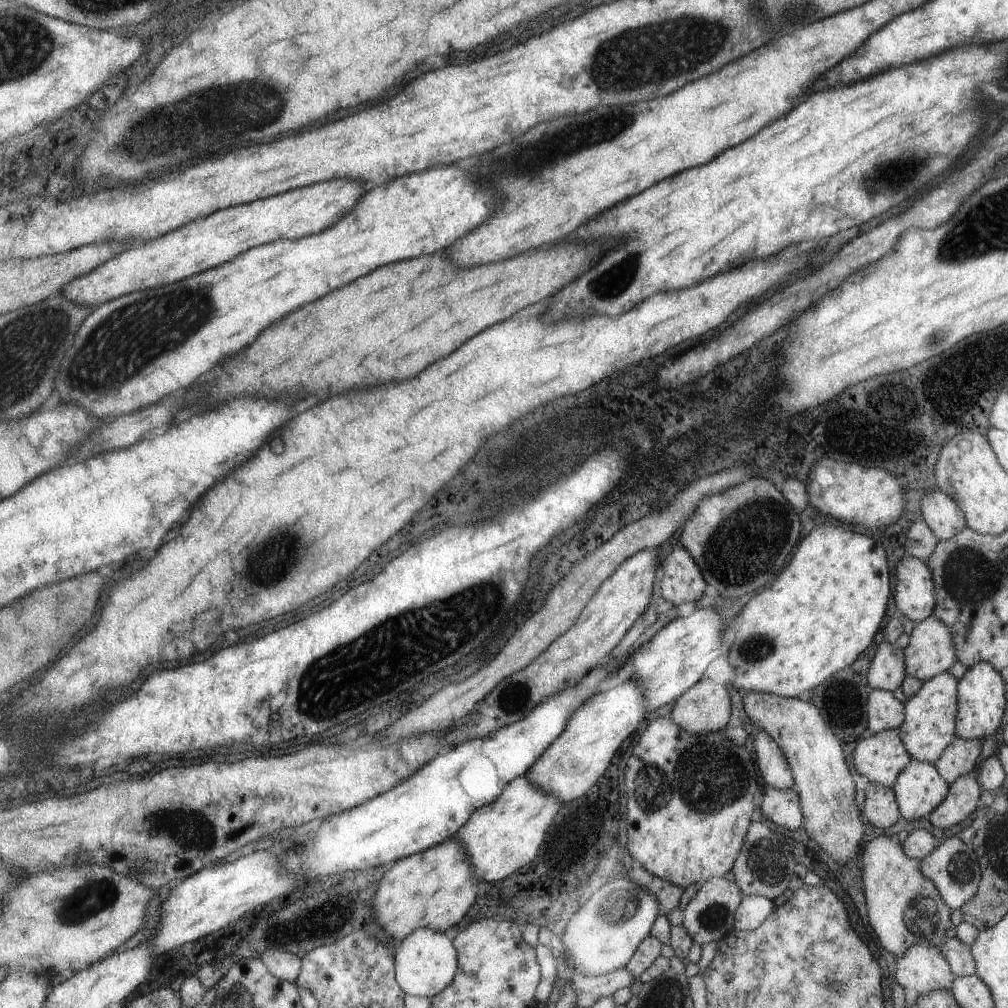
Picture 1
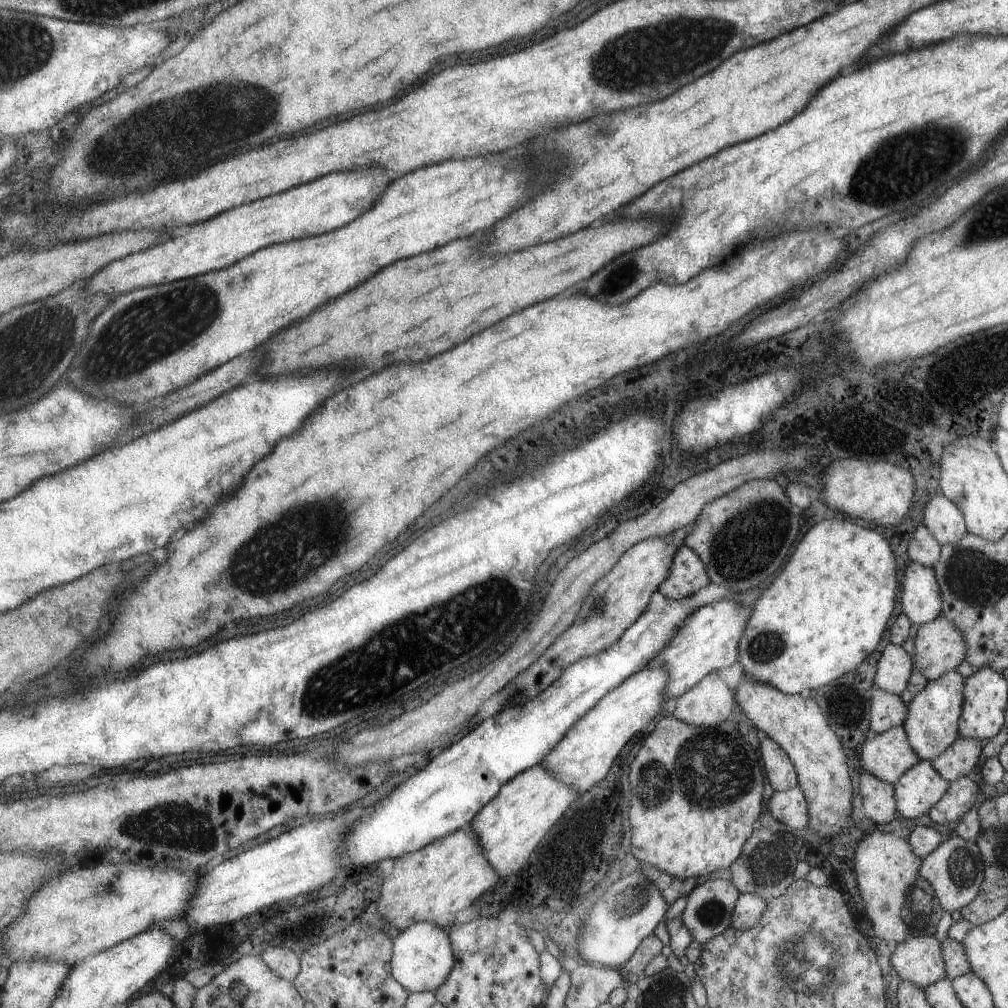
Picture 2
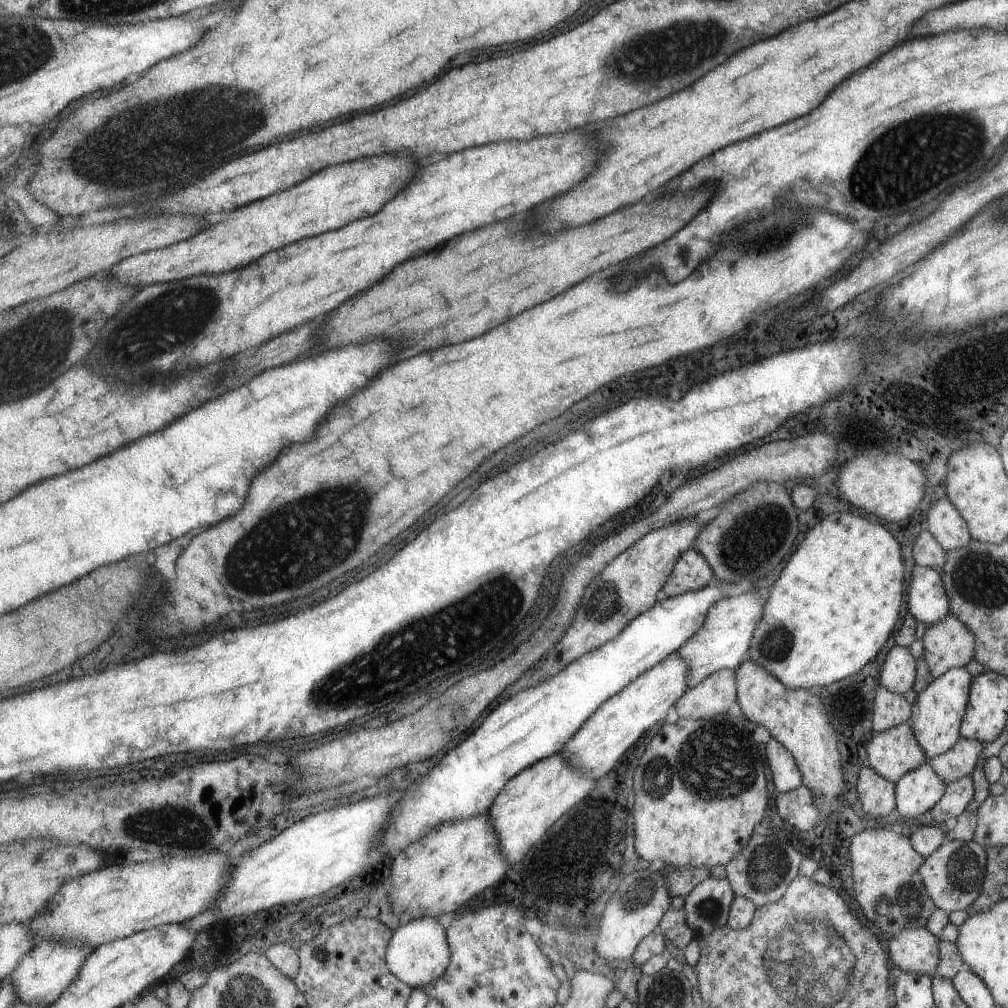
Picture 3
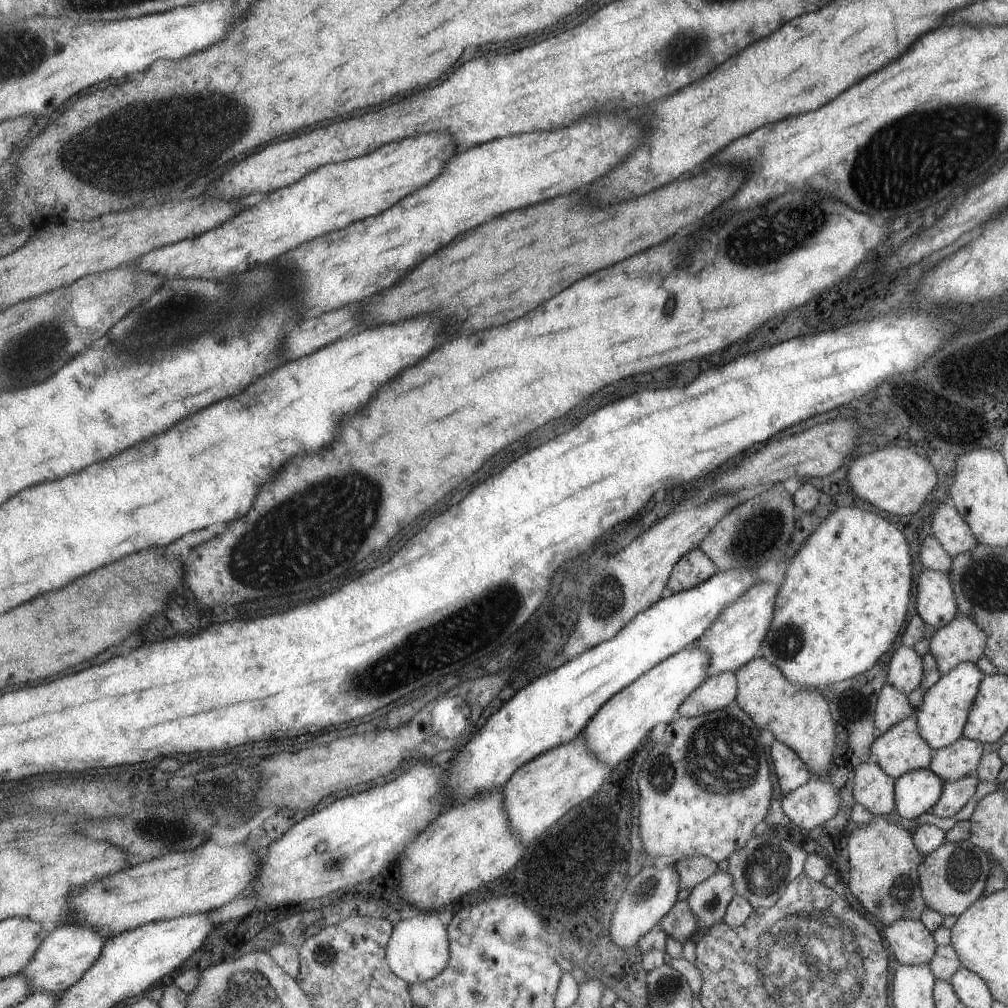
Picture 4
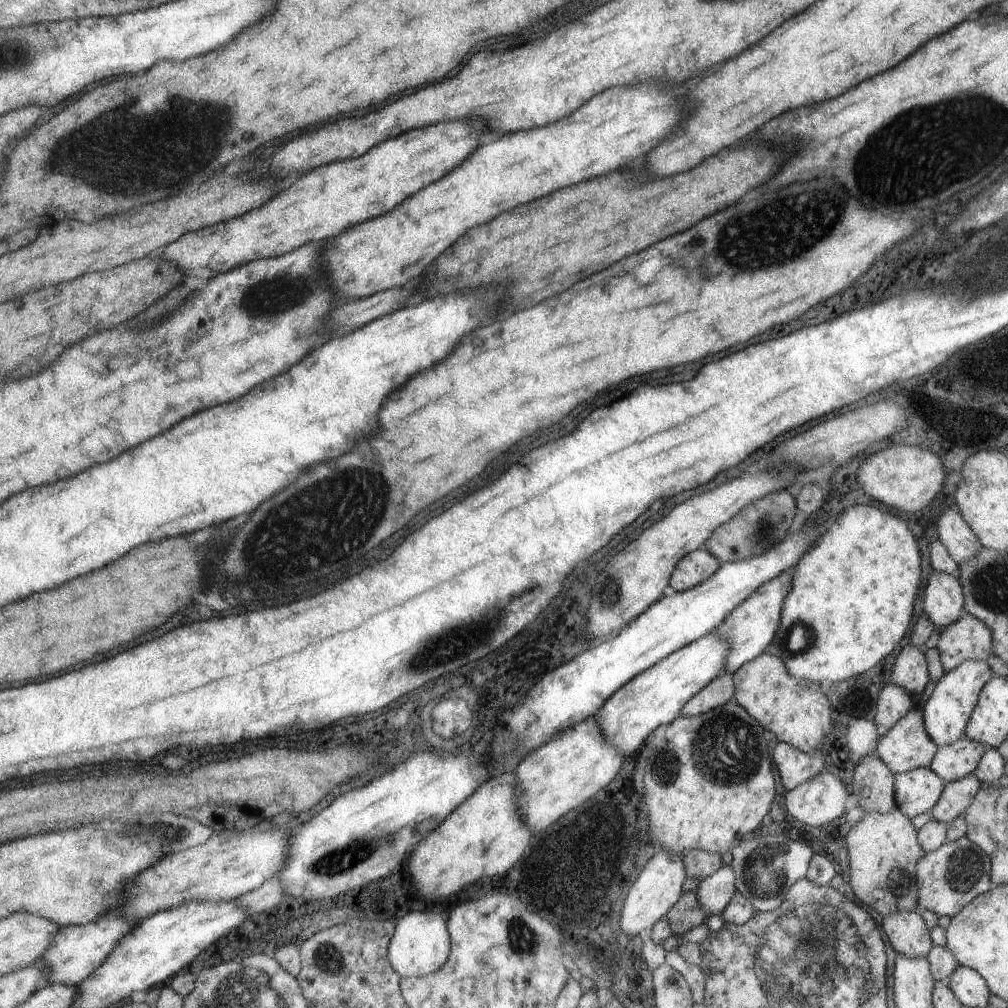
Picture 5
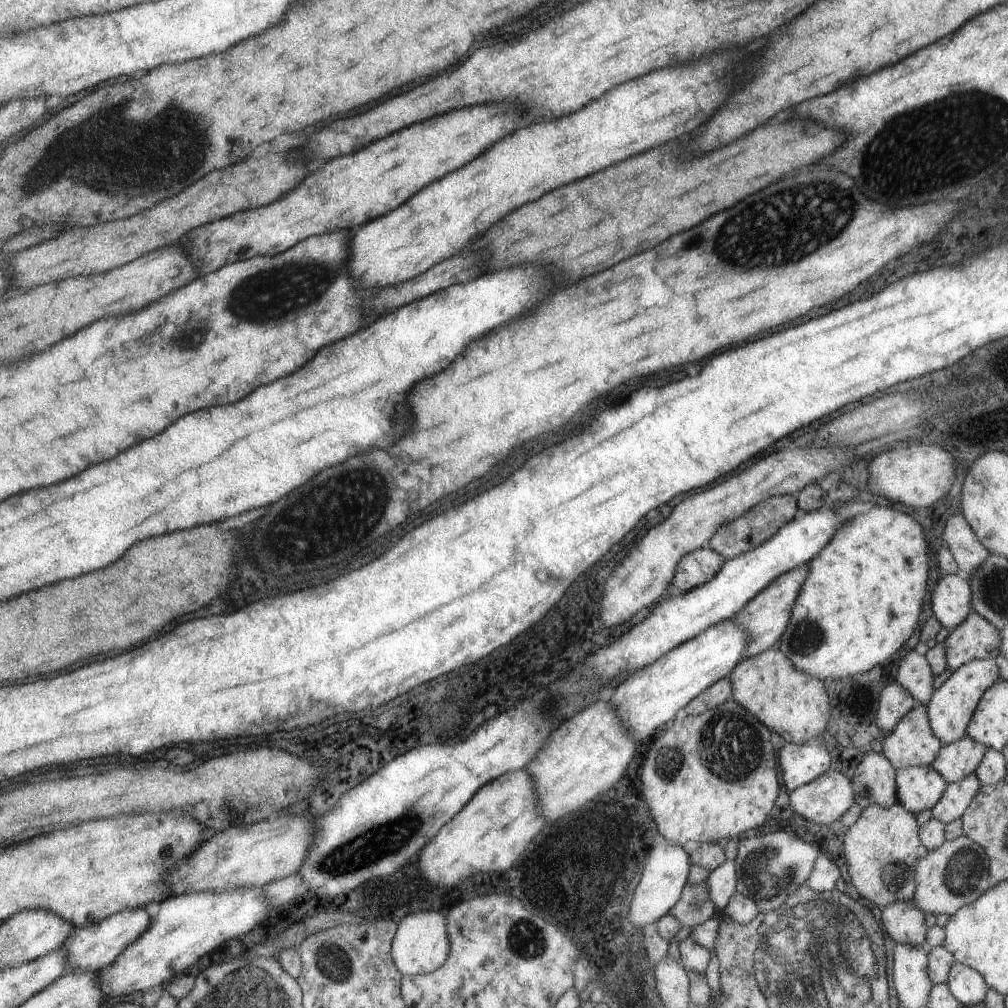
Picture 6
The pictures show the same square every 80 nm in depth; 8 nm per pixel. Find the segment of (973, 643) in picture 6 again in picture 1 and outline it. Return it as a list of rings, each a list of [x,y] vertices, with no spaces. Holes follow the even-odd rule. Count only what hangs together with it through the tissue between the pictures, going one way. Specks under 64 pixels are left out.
[[[929,615],[925,620],[915,623],[908,635],[908,644],[902,650],[906,676],[921,682],[928,681],[936,674],[947,671],[956,662],[956,650],[952,643],[950,630],[933,615]]]

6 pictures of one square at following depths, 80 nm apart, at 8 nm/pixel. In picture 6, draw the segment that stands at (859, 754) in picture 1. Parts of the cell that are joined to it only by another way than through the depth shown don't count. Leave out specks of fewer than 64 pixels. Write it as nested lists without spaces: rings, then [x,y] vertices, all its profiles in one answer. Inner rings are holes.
[[[915,704],[897,722],[896,728],[886,733],[882,754],[895,769],[915,765],[932,765],[940,752],[941,742],[929,727],[928,708]]]

